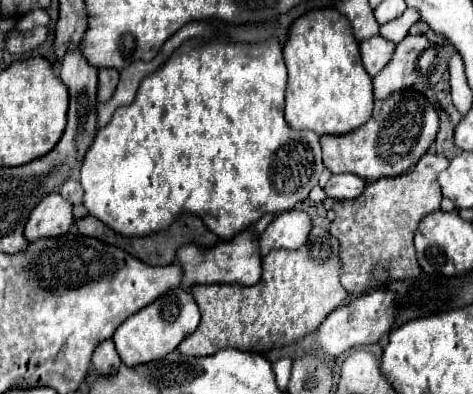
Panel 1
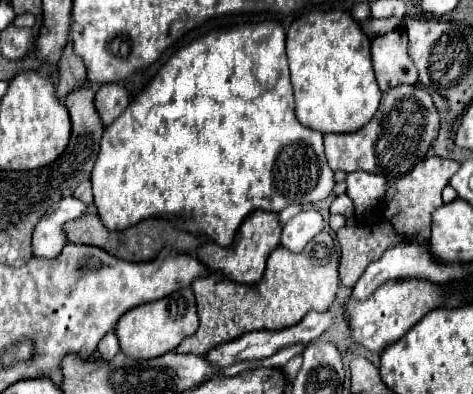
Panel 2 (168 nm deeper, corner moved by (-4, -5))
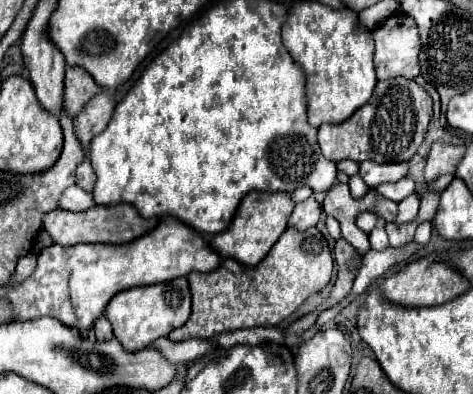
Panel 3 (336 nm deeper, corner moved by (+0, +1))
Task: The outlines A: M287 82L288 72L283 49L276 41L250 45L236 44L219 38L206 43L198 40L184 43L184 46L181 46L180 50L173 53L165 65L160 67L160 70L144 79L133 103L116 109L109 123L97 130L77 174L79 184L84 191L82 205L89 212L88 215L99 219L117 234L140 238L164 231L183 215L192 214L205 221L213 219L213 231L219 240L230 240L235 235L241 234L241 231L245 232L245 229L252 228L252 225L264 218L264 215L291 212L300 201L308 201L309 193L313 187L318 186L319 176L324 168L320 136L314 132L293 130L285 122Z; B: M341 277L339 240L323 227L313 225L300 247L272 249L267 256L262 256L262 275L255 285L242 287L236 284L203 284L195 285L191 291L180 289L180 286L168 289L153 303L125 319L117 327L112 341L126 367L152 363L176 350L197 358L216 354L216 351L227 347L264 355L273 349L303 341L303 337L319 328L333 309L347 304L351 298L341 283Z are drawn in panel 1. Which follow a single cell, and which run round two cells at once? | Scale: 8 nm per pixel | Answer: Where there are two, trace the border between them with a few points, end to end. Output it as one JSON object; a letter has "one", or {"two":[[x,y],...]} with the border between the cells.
{"A":"one","B":{"two":[[191,291],[191,297],[198,307],[200,320],[194,331],[178,345],[178,349]]}}

